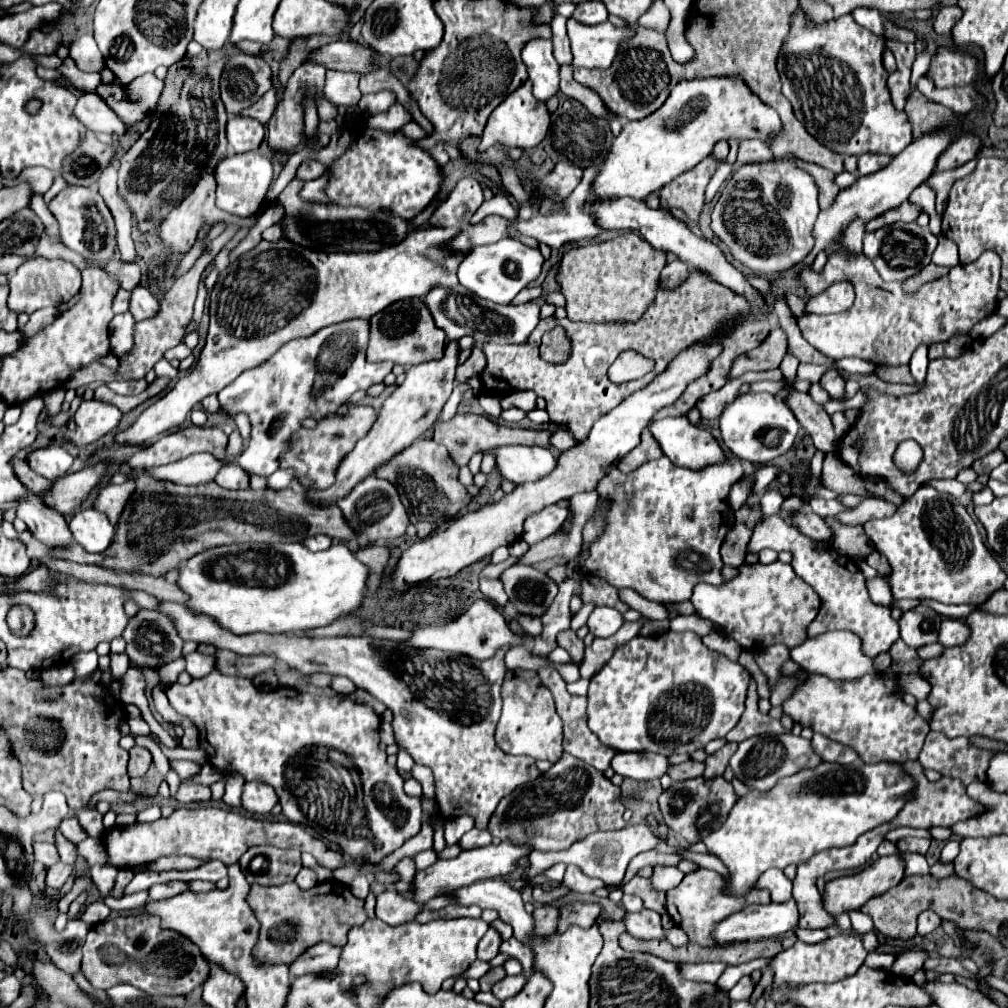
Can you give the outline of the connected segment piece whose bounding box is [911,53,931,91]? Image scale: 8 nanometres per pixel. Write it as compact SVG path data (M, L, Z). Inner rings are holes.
M921 53L921 55L917 55L917 59L915 59L915 63L913 63L911 91L915 91L915 89L917 89L917 81L925 75L925 71L927 71L927 67L929 67L929 59L931 59L931 55L929 55L929 53Z

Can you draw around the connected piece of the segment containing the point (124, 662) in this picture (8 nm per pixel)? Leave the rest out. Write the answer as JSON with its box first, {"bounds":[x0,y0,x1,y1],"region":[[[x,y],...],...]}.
{"bounds":[109,653,131,679],"region":[[[111,653],[109,657],[111,657],[111,677],[113,679],[121,679],[127,673],[127,669],[131,667],[129,657],[125,653],[121,653],[121,655],[113,655]]]}

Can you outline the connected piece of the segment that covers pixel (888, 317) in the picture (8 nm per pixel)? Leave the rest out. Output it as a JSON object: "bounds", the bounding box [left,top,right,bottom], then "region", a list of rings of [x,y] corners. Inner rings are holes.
{"bounds":[787,239,1001,365],"region":[[[839,239],[837,249],[831,253],[823,271],[817,273],[813,267],[807,267],[799,273],[805,297],[789,295],[787,305],[797,317],[805,339],[823,355],[831,359],[859,357],[875,365],[905,365],[921,343],[931,345],[949,341],[957,335],[969,335],[979,321],[995,315],[999,307],[999,271],[1001,257],[993,251],[985,251],[977,261],[957,265],[945,277],[921,285],[915,293],[907,293],[903,291],[903,281],[883,281],[863,253],[849,253]],[[839,281],[849,281],[857,293],[855,303],[845,313],[825,317],[805,313],[805,305],[811,297],[823,293]],[[857,303],[865,303],[865,307],[857,309]],[[867,305],[871,309],[867,309]]]}

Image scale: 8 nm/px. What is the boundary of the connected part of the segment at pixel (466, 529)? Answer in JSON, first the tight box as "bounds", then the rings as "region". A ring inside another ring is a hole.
{"bounds":[393,339,721,589],"region":[[[715,339],[709,341],[707,345],[697,345],[679,353],[677,359],[673,359],[673,363],[665,369],[665,373],[661,373],[649,387],[629,395],[625,403],[609,411],[605,417],[597,421],[597,425],[593,425],[585,441],[563,451],[557,461],[557,469],[553,469],[549,477],[543,477],[541,481],[529,485],[517,485],[515,491],[505,495],[501,501],[485,505],[479,511],[467,513],[455,519],[445,531],[437,531],[435,535],[409,547],[399,559],[399,565],[393,575],[393,587],[401,589],[401,585],[417,585],[423,581],[451,577],[461,569],[491,557],[491,553],[497,547],[515,543],[523,533],[525,517],[529,517],[531,513],[539,513],[547,505],[571,499],[575,493],[593,491],[597,483],[609,473],[609,469],[639,443],[641,431],[649,425],[655,411],[659,411],[665,405],[671,405],[685,391],[685,385],[689,385],[689,381],[697,379],[701,373],[705,373],[705,369],[709,369],[717,353],[721,353],[721,343]]]}

